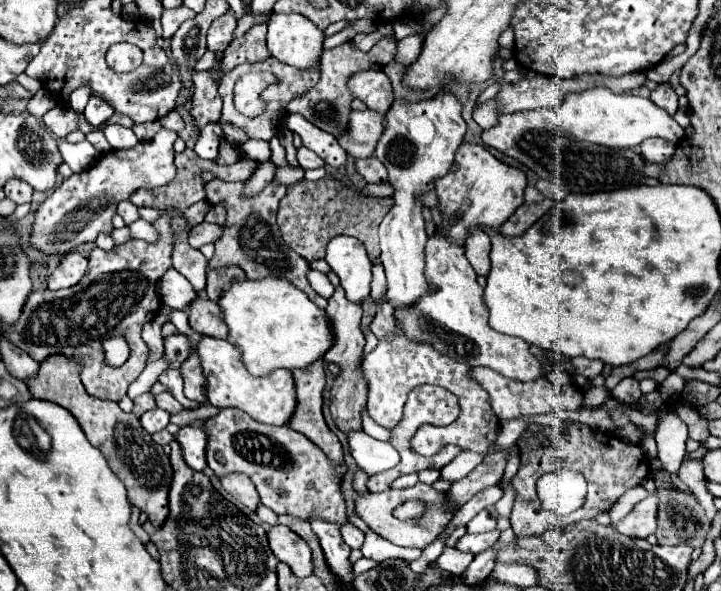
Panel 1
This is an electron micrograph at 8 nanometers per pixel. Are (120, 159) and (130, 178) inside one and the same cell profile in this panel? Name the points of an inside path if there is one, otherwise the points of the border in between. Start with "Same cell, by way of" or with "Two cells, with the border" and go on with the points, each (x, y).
Same cell, by way of (124, 170)

